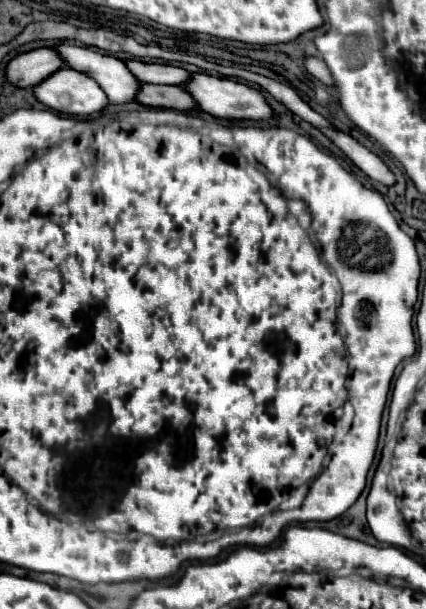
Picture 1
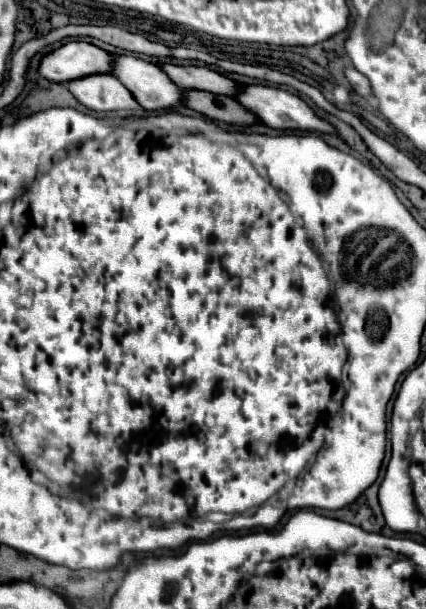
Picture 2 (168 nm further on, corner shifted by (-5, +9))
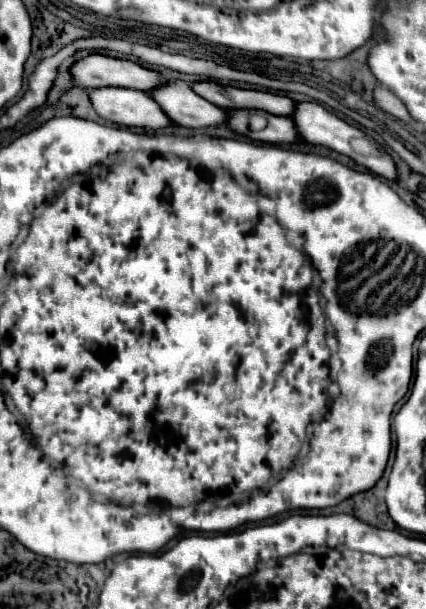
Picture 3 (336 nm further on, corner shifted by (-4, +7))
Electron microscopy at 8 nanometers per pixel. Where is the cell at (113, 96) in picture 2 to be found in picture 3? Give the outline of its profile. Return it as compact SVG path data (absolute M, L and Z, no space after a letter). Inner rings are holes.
M98 88L90 94L90 100L96 112L114 124L150 130L172 126L172 120L146 92L128 88Z

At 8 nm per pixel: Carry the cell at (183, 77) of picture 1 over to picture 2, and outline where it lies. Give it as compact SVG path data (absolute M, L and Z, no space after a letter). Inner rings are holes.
M161 64L161 70L181 88L197 88L213 94L225 94L231 96L237 90L237 84L205 66L177 66L177 64Z

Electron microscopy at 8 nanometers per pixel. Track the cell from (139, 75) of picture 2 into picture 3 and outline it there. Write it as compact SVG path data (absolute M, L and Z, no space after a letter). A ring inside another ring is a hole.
M170 80L170 84L166 84L164 88L156 88L152 98L158 100L162 110L172 118L172 122L186 128L224 126L228 120L226 110L198 96L182 80Z

